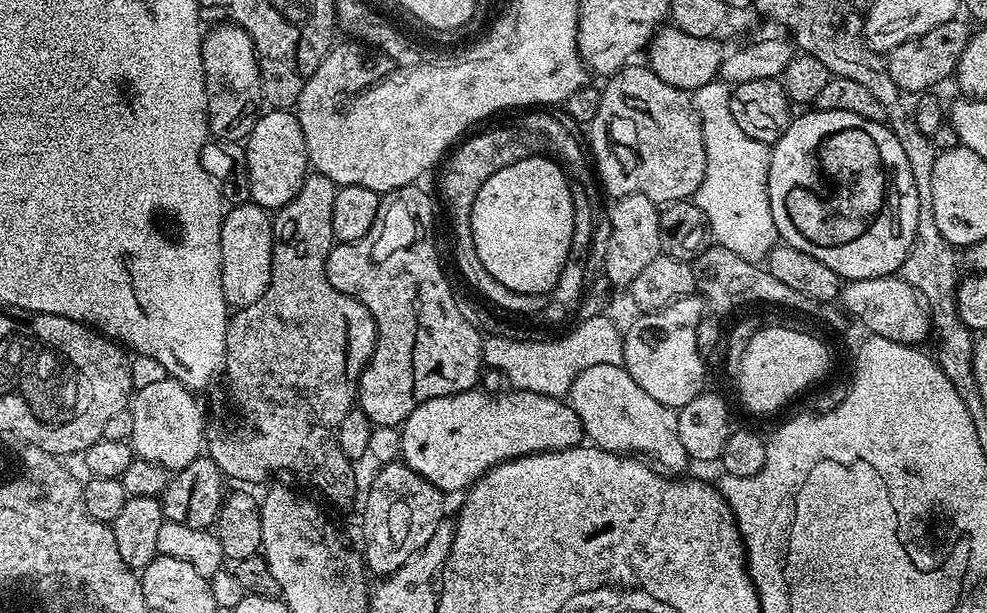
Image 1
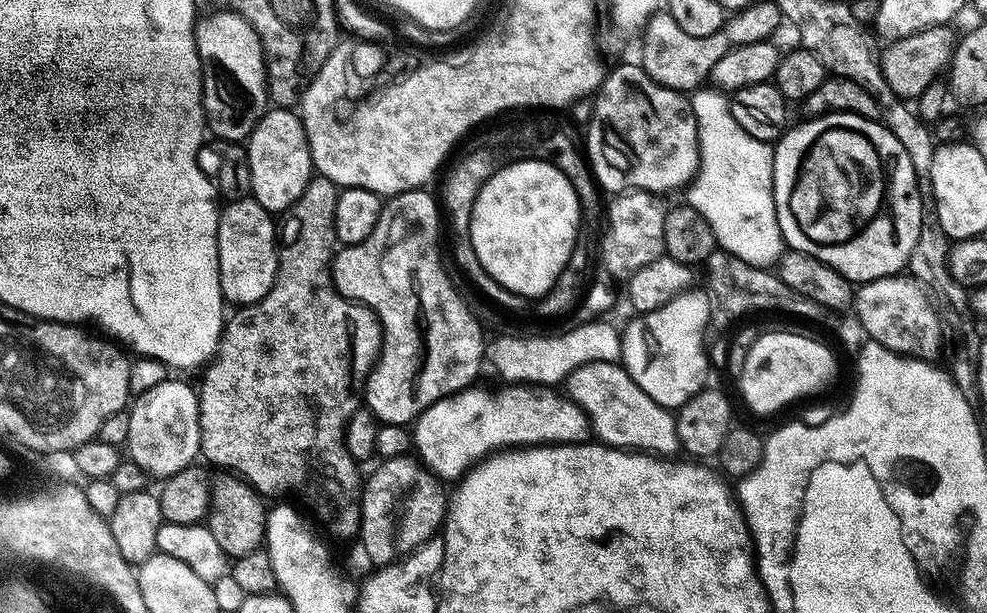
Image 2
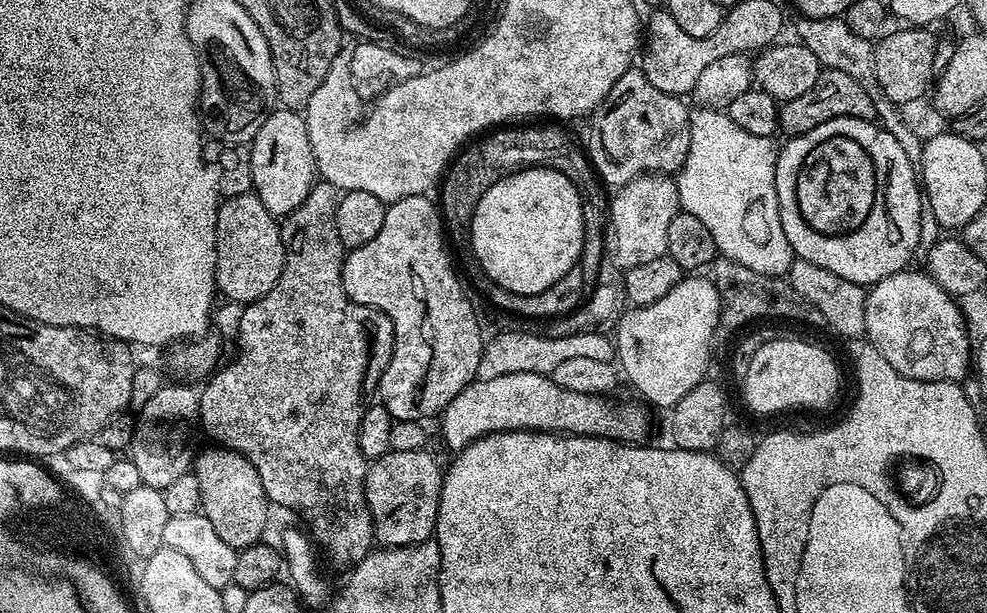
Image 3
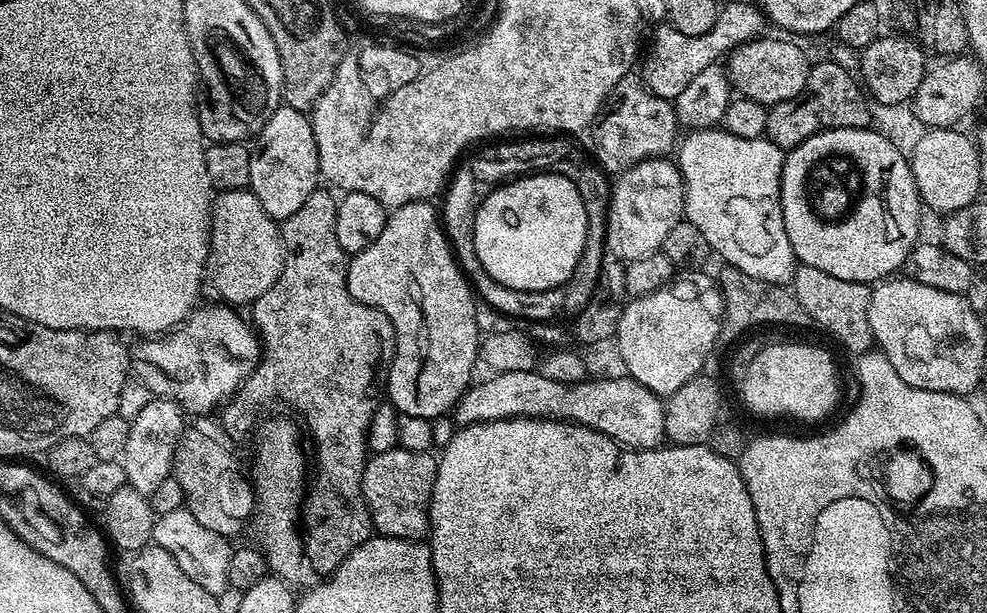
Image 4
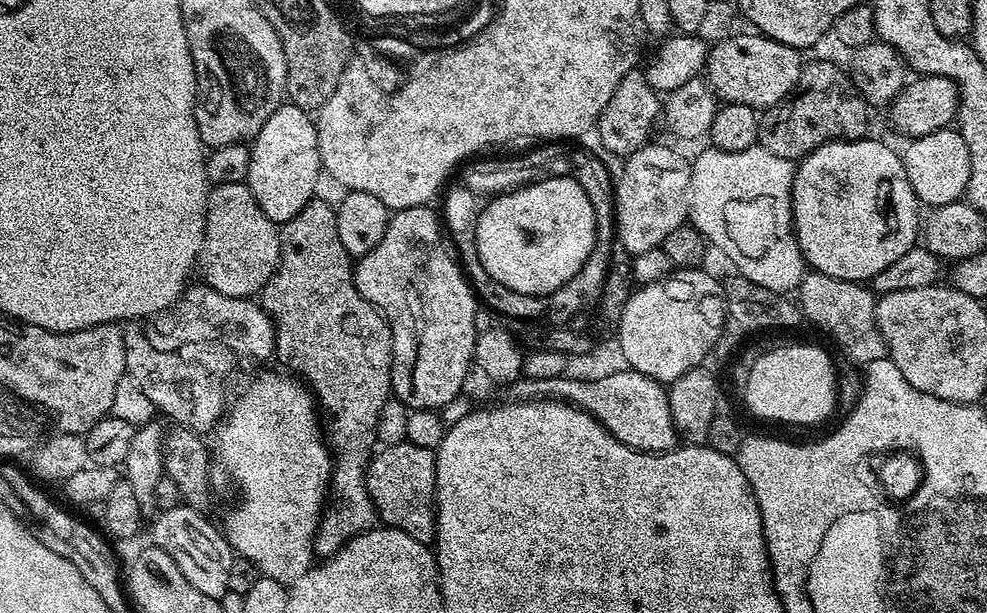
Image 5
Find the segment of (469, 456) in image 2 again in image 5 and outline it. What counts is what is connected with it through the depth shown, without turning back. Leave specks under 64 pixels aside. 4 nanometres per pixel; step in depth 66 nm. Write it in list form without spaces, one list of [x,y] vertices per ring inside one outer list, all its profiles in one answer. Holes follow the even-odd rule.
[[[631,370],[607,375],[598,381],[575,381],[564,375],[549,380],[520,378],[511,385],[516,400],[562,400],[589,412],[618,442],[638,452],[659,454],[677,447],[676,427],[670,414],[670,402],[665,385]]]

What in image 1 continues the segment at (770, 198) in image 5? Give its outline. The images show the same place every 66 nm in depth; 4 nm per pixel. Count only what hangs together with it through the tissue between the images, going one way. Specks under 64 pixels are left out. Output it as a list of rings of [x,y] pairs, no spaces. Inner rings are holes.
[[[711,82],[701,86],[694,92],[694,103],[706,146],[706,174],[694,203],[706,214],[715,243],[747,260],[767,261],[768,253],[778,243],[768,197],[769,145],[750,138],[734,122],[734,114],[730,114],[729,85]]]

